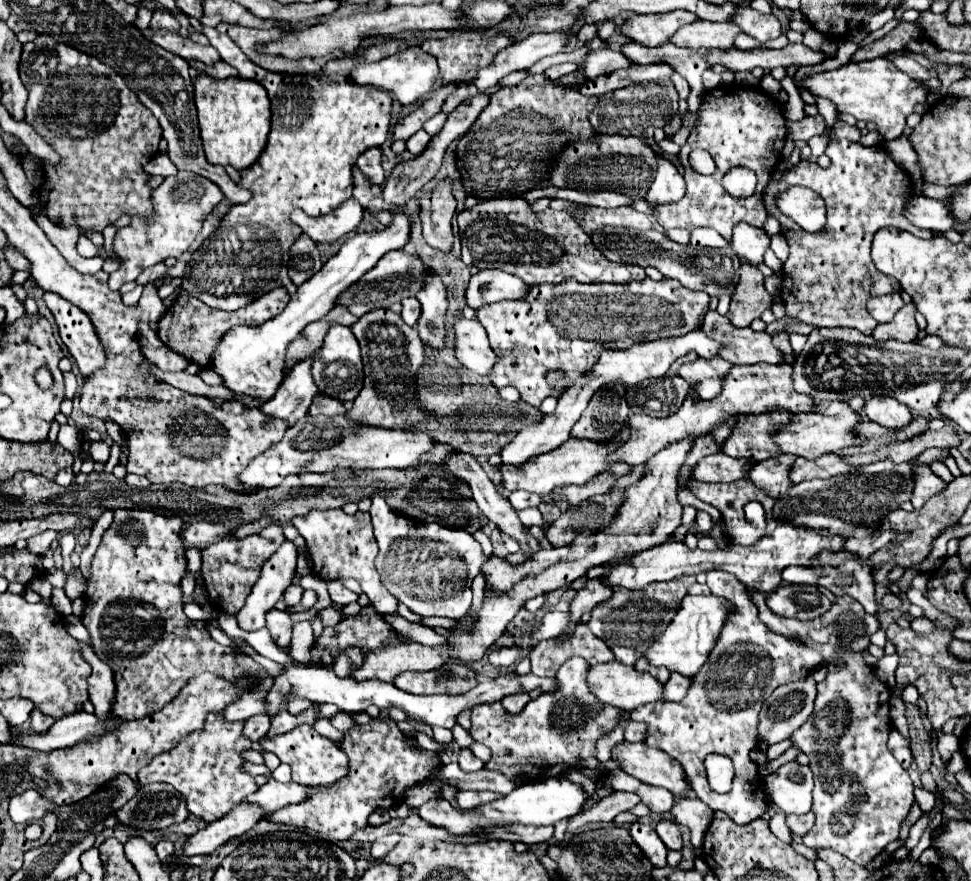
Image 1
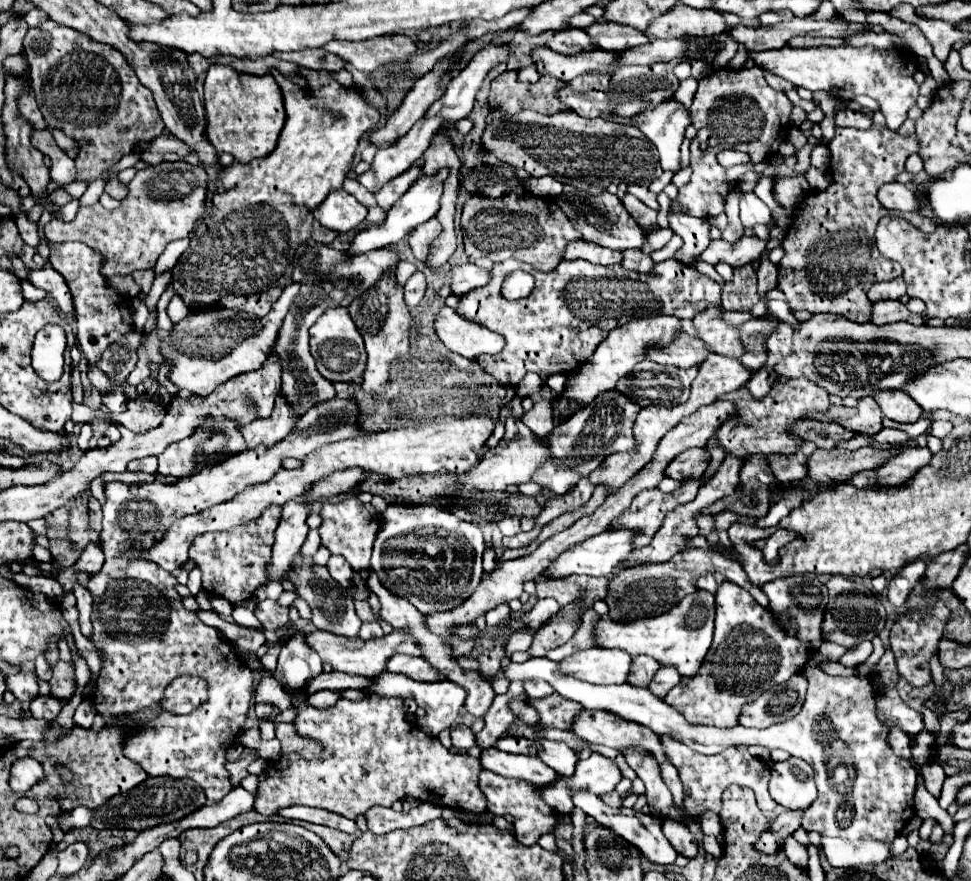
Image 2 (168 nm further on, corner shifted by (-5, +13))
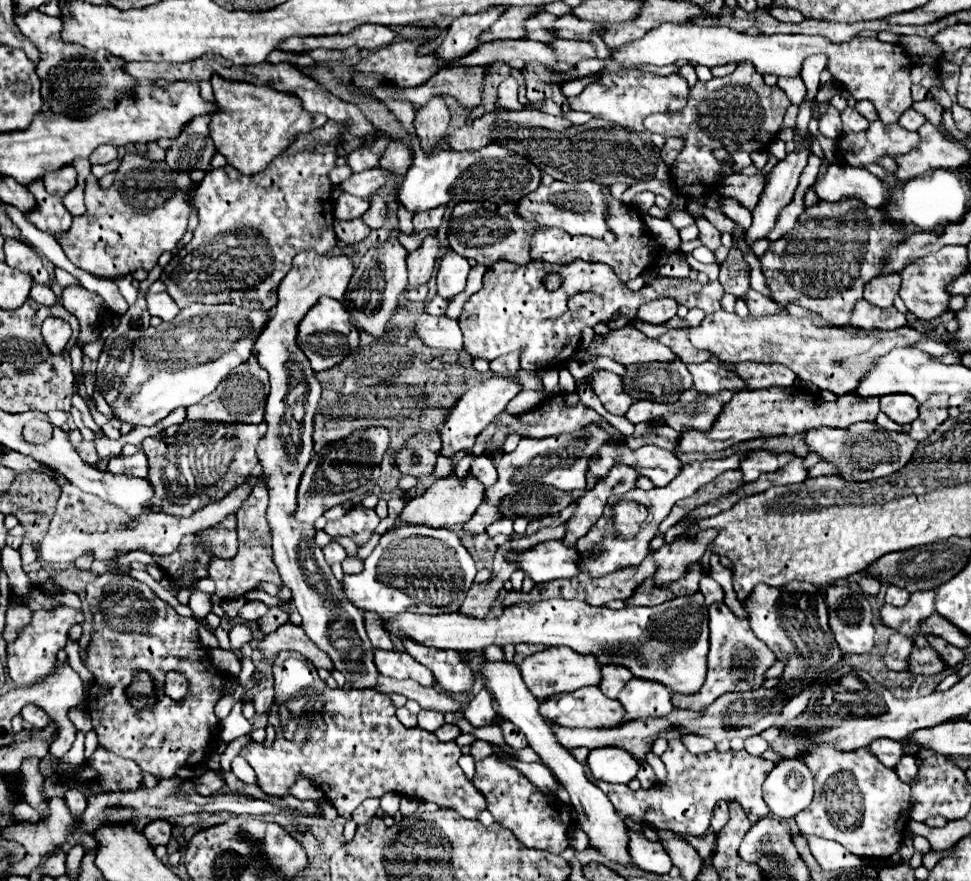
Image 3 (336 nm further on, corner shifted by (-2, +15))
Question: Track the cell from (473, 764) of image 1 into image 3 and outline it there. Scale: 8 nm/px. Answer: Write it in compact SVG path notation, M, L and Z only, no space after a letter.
M444 725L444 727L440 727L438 731L434 731L436 733L436 737L440 739L440 741L454 741L458 735L460 735L460 729L456 727L456 725Z

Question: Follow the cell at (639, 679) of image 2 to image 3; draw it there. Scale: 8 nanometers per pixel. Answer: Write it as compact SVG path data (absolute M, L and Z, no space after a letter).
M604 665L602 669L602 683L600 683L600 691L610 697L616 699L620 695L620 689L624 689L624 685L632 679L634 675L630 673L630 669L622 667L622 665Z

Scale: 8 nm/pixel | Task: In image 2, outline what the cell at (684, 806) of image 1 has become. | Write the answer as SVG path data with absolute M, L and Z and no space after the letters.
M661 763L659 769L661 769L661 777L663 777L665 785L669 787L669 791L673 795L673 801L681 805L683 803L683 783L681 783L675 767L671 763Z

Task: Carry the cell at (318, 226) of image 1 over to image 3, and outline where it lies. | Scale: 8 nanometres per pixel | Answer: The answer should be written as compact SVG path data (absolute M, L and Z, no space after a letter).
M340 193L334 201L334 217L336 219L356 219L368 211L368 199L354 197L350 193Z

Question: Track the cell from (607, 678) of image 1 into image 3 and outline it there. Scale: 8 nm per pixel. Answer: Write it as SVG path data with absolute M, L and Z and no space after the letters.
M548 647L548 649L536 653L534 657L528 657L520 665L524 683L538 699L558 695L558 693L570 693L570 691L576 691L582 687L592 687L592 685L598 687L600 677L602 677L600 669L602 669L602 665L596 661L596 657L576 653L574 649L568 649L568 647Z

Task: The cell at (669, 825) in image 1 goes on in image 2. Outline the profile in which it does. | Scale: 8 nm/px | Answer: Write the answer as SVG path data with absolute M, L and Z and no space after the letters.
M663 819L661 827L663 827L663 835L667 837L671 847L679 855L689 857L689 859L693 859L697 855L699 843L697 843L695 835L687 827L683 827L683 823L671 823L671 819Z

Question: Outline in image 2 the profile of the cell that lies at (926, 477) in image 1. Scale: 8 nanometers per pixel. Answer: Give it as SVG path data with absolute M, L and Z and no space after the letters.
M871 441L869 447L875 449L875 451L891 451L891 449L897 451L881 467L877 467L877 477L875 479L881 485L887 485L887 487L901 487L901 485L905 485L905 481L909 477L913 477L919 467L923 467L923 465L927 465L931 461L931 451L927 447L907 447L903 443L877 443L877 441Z

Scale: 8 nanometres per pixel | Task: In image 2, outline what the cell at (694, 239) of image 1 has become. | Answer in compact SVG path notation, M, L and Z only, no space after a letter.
M673 209L667 211L667 221L669 227L683 237L683 247L673 255L673 259L683 265L693 265L699 253L709 245L709 223L691 215L677 213Z

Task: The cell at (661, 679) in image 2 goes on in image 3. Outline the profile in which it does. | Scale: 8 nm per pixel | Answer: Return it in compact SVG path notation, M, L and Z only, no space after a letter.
M632 679L618 695L618 701L626 709L626 719L640 717L662 717L668 715L674 707L670 703L670 689L656 681Z

